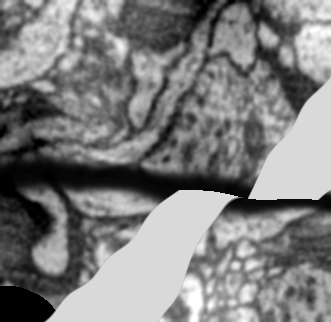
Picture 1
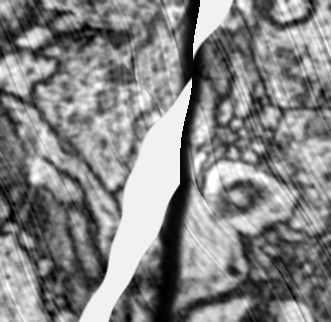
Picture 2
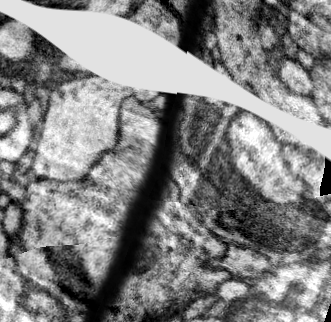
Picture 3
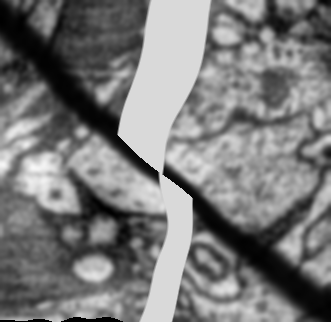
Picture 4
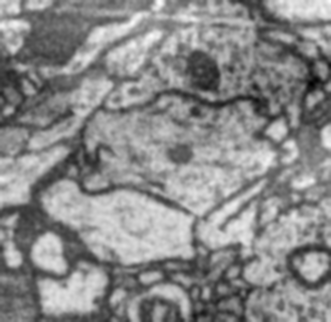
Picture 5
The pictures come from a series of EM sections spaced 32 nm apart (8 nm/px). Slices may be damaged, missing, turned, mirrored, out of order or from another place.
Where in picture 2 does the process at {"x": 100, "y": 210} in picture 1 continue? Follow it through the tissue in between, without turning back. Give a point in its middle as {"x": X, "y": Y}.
{"x": 195, "y": 242}

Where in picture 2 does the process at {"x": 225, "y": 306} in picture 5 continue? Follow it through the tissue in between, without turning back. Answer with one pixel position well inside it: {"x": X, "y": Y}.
{"x": 270, "y": 115}

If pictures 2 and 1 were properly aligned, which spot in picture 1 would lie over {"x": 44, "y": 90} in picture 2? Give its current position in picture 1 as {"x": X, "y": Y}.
{"x": 226, "y": 61}

